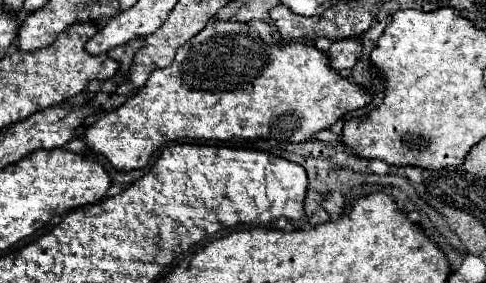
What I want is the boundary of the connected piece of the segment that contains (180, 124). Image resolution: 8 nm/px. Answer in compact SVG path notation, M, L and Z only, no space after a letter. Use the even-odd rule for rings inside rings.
M213 20L177 50L171 66L157 68L133 98L87 126L81 138L89 152L105 156L119 172L129 172L145 168L157 148L181 138L229 142L269 138L273 134L275 140L305 142L311 134L333 126L343 114L363 108L369 100L371 94L335 72L327 62L327 54L315 46L281 42L271 34L269 24L261 20L247 24Z

